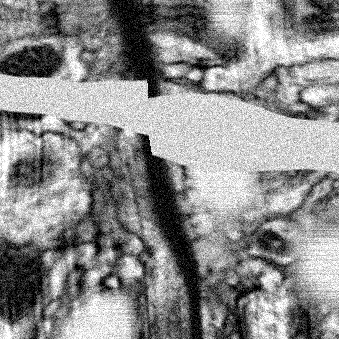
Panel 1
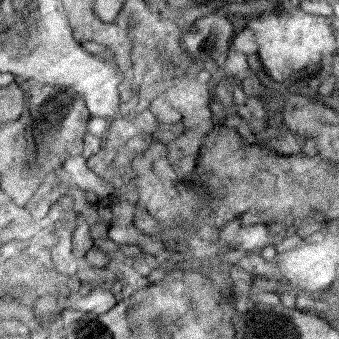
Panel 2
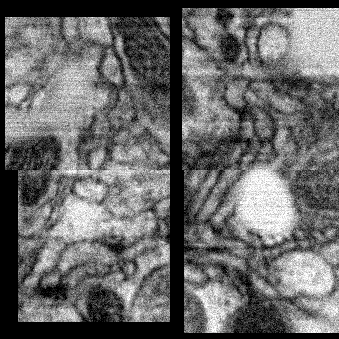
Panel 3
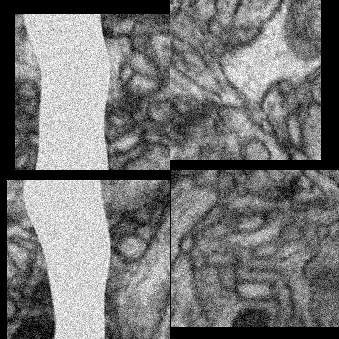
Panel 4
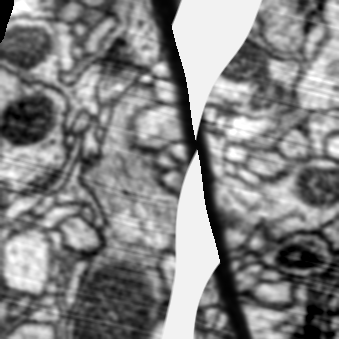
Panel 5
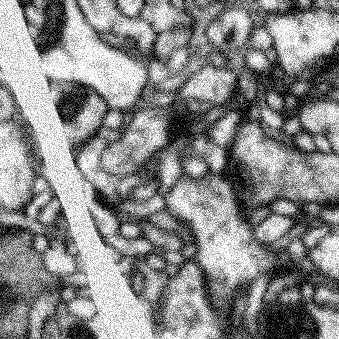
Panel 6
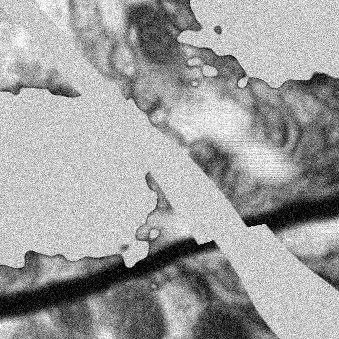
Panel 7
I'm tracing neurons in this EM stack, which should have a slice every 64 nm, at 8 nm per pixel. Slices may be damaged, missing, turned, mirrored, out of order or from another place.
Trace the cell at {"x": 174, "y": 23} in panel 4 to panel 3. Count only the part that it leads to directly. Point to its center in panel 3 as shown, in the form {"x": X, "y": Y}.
{"x": 124, "y": 115}

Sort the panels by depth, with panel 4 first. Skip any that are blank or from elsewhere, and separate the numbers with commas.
4, 6, 2, 1, 5, 7, 3

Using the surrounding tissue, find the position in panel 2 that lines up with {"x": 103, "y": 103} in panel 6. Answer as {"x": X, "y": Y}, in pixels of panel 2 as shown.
{"x": 85, "y": 109}

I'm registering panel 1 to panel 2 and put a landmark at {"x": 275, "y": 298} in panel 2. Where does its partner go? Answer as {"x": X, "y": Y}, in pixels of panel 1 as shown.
{"x": 54, "y": 295}

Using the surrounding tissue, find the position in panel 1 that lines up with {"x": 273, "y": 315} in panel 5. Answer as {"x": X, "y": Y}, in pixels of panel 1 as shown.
{"x": 276, "y": 307}

